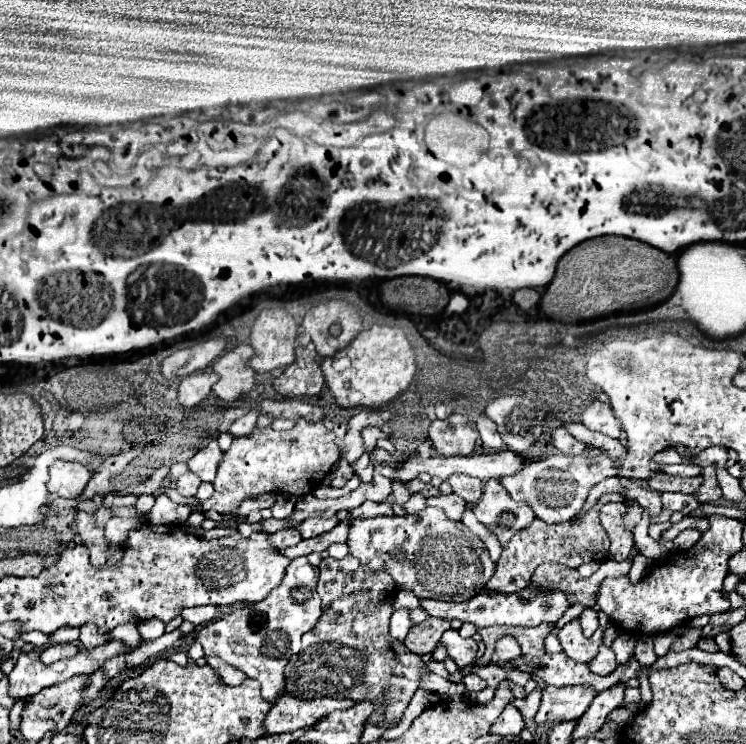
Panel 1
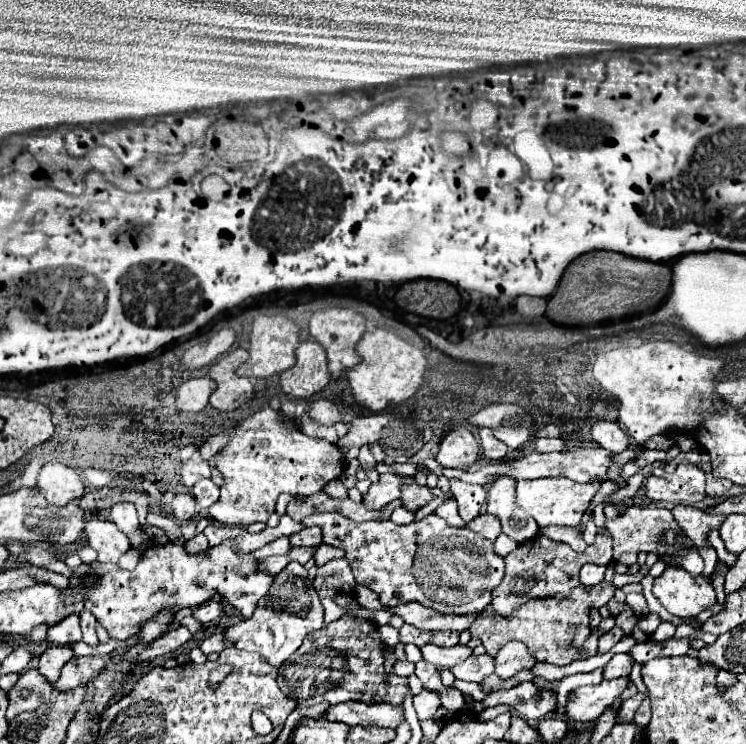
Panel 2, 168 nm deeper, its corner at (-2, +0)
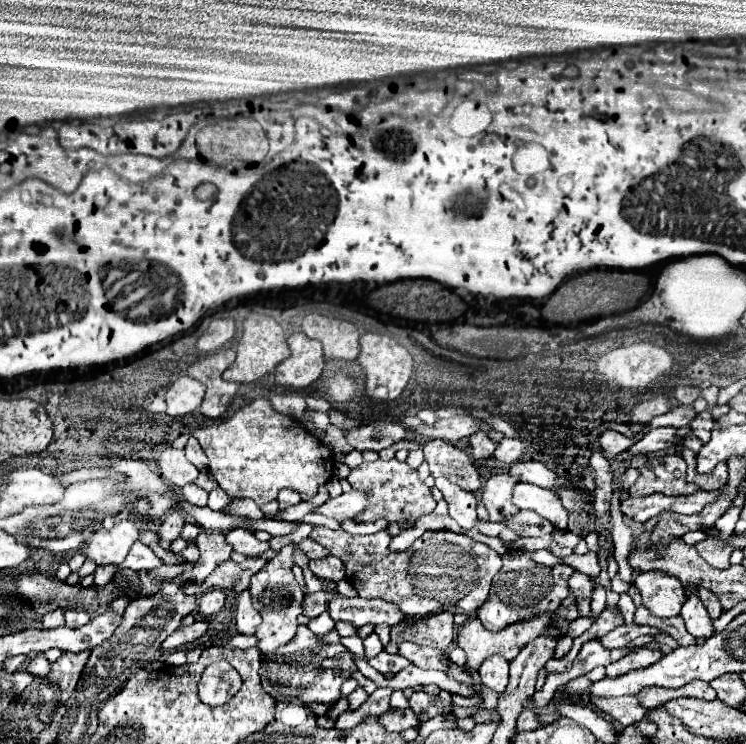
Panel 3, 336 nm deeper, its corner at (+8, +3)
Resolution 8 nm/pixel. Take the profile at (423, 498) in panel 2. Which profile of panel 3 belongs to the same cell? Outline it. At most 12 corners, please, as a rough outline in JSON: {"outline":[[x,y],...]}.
{"outline":[[397,459],[361,463],[347,477],[369,493],[361,521],[417,521],[431,489]]}

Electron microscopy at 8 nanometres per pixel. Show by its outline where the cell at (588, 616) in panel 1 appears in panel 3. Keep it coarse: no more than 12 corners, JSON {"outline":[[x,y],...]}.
{"outline":[[575,571],[569,591],[581,617],[591,615],[589,575]]}

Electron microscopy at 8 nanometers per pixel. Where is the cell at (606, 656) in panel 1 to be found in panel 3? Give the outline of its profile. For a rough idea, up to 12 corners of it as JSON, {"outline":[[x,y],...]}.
{"outline":[[645,647],[607,665],[607,677],[649,667],[663,657]]}

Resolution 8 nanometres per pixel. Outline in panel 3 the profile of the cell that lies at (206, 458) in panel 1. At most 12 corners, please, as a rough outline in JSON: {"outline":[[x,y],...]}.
{"outline":[[165,449],[159,457],[161,477],[173,487],[197,479],[199,469],[185,451]]}

